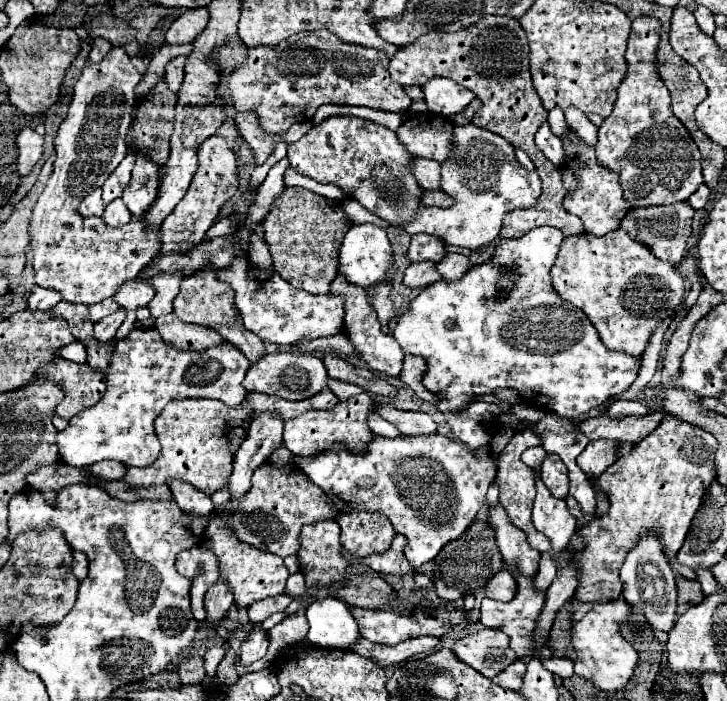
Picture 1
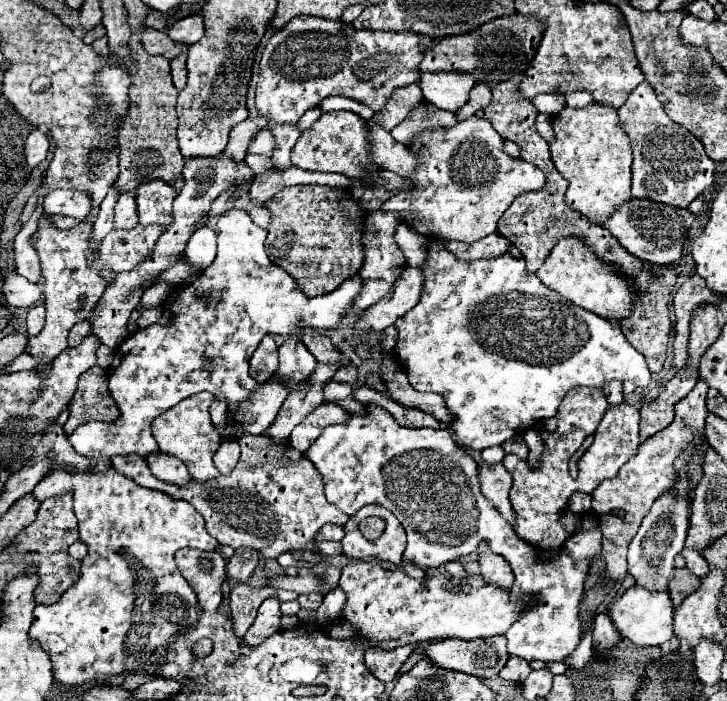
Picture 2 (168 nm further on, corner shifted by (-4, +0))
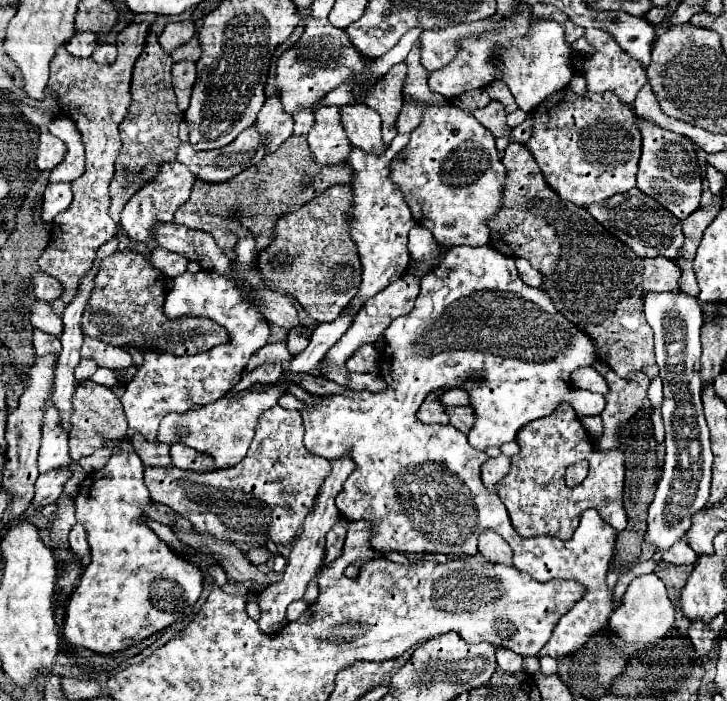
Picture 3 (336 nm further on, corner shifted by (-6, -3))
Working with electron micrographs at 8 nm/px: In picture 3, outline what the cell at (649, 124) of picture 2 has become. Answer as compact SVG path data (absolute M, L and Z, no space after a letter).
M635 117L635 125L641 131L643 143L637 171L637 189L669 209L675 217L685 219L699 207L699 199L703 193L703 177L697 163L695 143L685 135L665 131L663 127L645 117Z

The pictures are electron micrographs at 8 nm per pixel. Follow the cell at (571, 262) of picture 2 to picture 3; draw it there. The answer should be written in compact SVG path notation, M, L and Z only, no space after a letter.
M517 259L517 269L519 275L523 277L523 281L531 287L541 287L541 273L537 269L531 269L531 265L527 263L527 259Z

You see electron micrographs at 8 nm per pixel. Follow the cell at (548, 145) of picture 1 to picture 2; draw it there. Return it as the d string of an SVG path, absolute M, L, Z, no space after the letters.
M539 114L537 116L537 120L535 120L535 126L537 126L537 132L547 140L547 142L551 142L553 138L555 138L555 134L553 134L553 130L551 130L551 124L549 124L549 116L547 114Z

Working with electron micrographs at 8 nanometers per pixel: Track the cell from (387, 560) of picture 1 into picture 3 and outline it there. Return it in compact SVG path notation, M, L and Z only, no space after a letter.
M351 459L331 461L331 477L327 477L327 485L323 485L323 493L319 493L319 501L315 501L315 513L311 513L311 517L307 517L307 521L303 523L303 531L301 531L299 539L291 547L285 573L275 583L267 585L261 591L261 597L259 597L261 619L257 621L261 633L271 633L273 629L277 629L277 627L281 627L285 623L287 605L305 595L307 583L311 579L315 579L315 575L323 567L323 563L325 563L325 535L335 525L339 517L339 511L335 509L335 493L339 493L343 481L347 479L347 475L351 475L351 471L353 471L353 461Z

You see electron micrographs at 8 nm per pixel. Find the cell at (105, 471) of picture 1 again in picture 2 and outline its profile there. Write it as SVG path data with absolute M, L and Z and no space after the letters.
M243 434L239 440L241 458L231 474L211 478L209 482L189 482L189 486L169 486L153 478L147 462L137 454L115 456L115 470L133 478L139 486L161 490L173 498L187 500L203 518L207 532L231 548L249 546L265 558L277 558L283 552L299 552L311 546L315 534L325 524L345 526L349 516L323 494L323 478L315 464L289 442L269 442L269 434Z

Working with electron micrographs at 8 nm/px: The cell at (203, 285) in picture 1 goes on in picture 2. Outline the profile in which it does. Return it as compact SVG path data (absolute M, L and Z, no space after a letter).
M265 336L259 344L259 348L255 350L253 358L251 358L251 366L249 366L249 376L253 376L255 382L267 382L275 370L279 366L277 360L277 344L271 336Z

